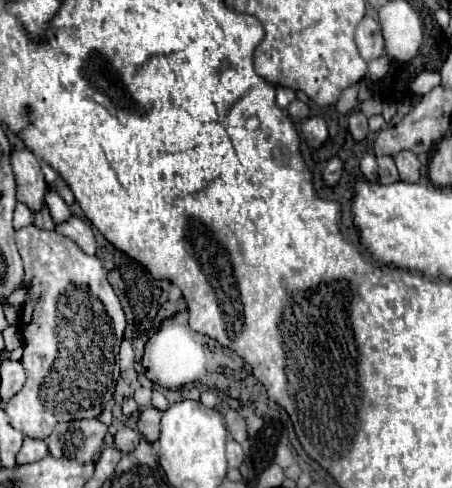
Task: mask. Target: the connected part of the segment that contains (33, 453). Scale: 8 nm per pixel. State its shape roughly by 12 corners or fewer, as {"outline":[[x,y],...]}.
{"outline":[[24,438],[18,464],[32,464],[48,454],[44,440]]}

